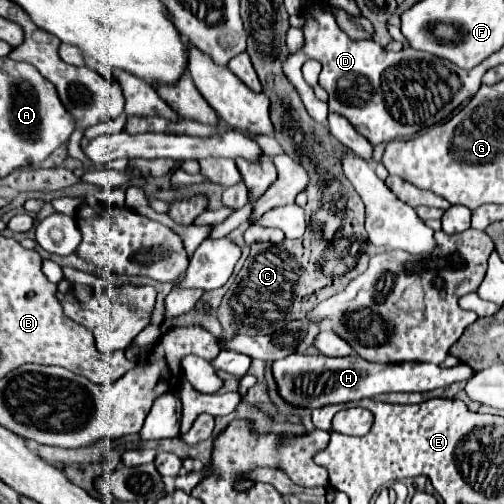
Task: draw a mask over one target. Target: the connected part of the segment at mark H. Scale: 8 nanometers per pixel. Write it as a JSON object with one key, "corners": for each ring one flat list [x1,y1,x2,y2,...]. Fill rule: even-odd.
{"corners":[[293,353,273,363,273,375,279,385,281,395,297,407,317,409,329,403,347,403,359,401,363,397,375,397,381,393,393,391,431,391,437,387,447,387,455,381,467,381,477,371,465,363,457,363,455,367,439,367,433,363,371,363,359,355,349,357,325,357,325,355,301,355]]}

